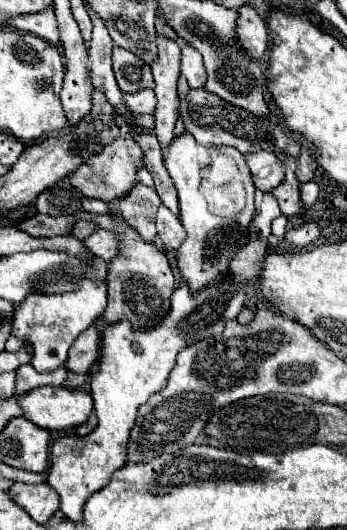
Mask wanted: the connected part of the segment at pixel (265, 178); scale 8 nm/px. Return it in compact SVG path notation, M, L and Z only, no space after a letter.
M259 152L259 154L247 154L245 162L253 174L253 182L259 190L267 192L271 188L277 188L283 182L283 162L273 152Z

